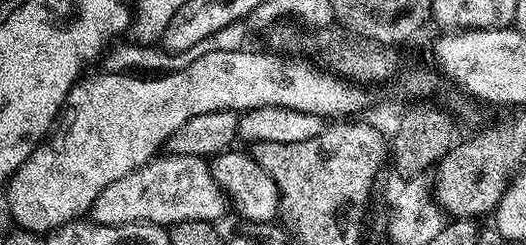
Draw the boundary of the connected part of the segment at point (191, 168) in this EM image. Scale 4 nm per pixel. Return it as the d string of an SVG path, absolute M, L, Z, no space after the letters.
M159 154L154 159L149 160L144 166L140 166L136 170L132 170L132 174L124 174L124 178L120 178L120 182L112 182L112 186L108 186L108 190L104 190L100 194L100 198L96 198L96 202L92 202L88 216L95 224L103 224L104 226L116 226L117 224L160 224L169 226L176 222L184 222L185 220L209 220L217 221L218 216L218 196L220 200L220 189L210 176L209 163L200 156L175 156L173 154Z

